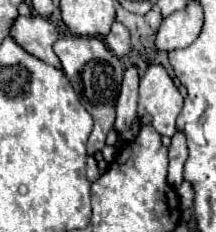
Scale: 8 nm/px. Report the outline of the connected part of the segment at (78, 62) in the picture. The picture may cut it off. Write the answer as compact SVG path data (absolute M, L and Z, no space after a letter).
M63 36L53 44L55 54L59 56L63 64L63 72L69 78L71 86L75 88L75 94L79 96L81 104L87 108L87 112L95 120L95 128L87 140L87 152L95 154L105 148L105 136L109 130L114 129L115 102L123 80L123 64L121 60L103 44L101 38L95 36Z

